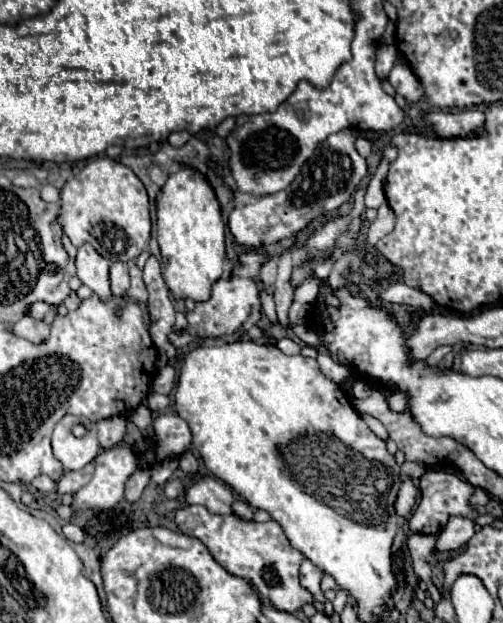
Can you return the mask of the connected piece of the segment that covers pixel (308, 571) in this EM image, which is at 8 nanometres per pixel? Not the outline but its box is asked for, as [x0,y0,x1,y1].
[301,559,329,605]

